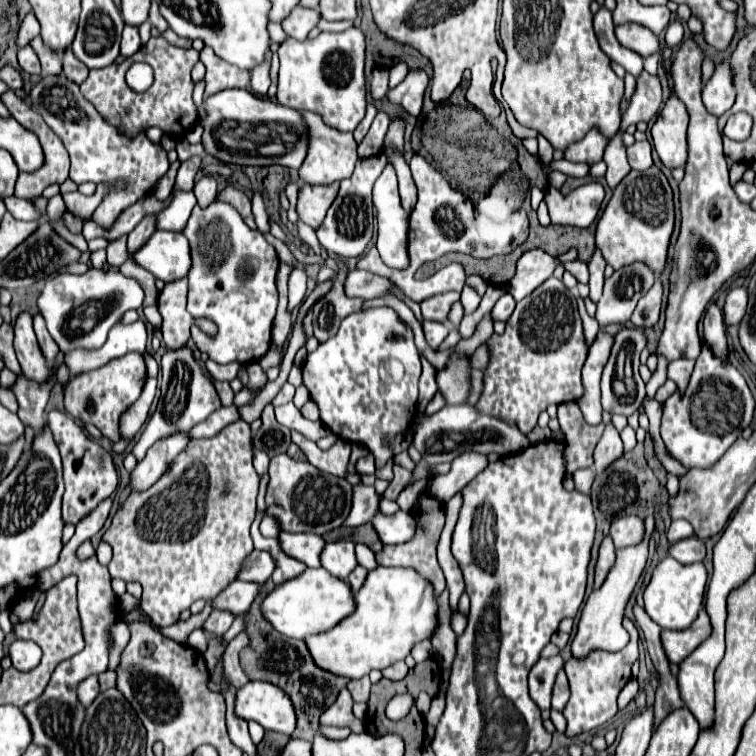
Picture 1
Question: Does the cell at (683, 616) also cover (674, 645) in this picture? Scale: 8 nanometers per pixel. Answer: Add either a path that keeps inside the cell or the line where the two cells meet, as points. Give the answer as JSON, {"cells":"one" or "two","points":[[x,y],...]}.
{"cells":"two","points":[[662,629],[674,631],[687,630],[687,628],[691,627],[692,623],[695,622],[696,617],[699,617],[700,611],[704,609]]}

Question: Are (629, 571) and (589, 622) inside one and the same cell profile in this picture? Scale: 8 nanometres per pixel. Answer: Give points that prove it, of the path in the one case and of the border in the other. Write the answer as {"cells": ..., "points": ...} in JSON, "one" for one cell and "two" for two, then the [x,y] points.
{"cells":"one","points":[[613,598]]}

